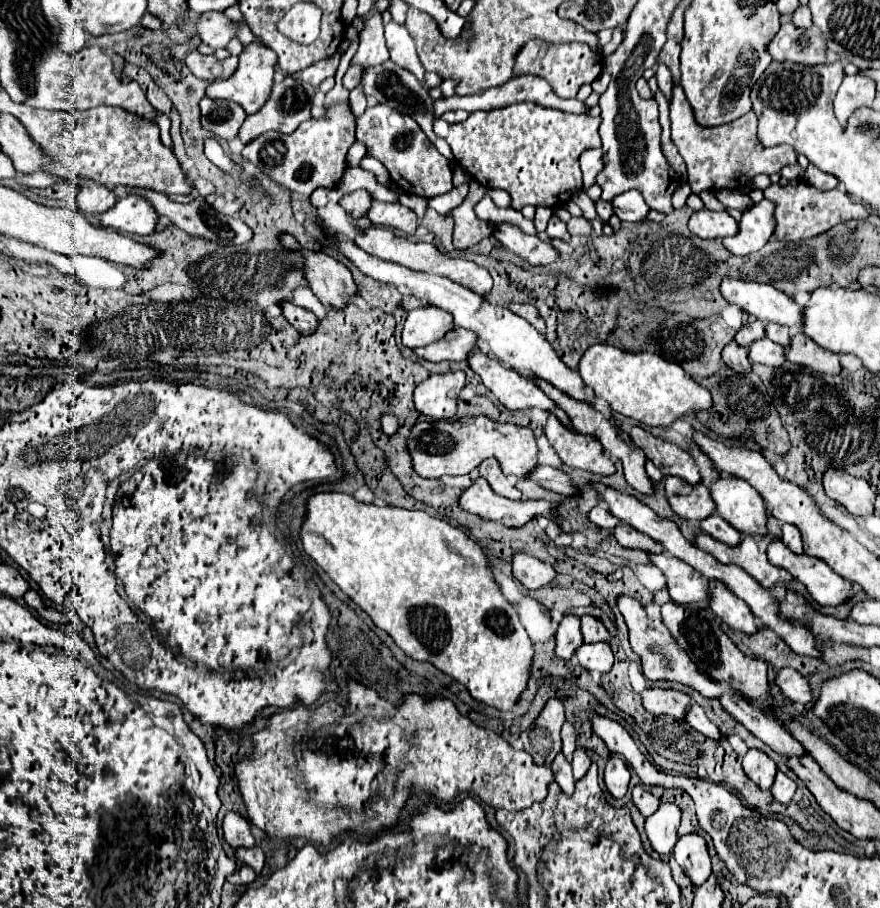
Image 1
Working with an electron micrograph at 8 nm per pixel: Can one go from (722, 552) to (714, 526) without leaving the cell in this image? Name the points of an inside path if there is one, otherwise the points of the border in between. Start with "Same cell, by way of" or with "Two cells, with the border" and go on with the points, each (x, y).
Two cells, with the border (698, 529), (729, 546), (739, 544), (743, 534)

